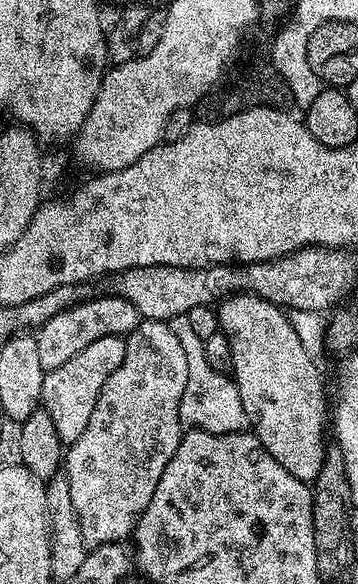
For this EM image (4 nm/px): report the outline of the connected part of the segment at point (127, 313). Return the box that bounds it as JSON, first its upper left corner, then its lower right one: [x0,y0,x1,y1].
[35,295,140,371]

